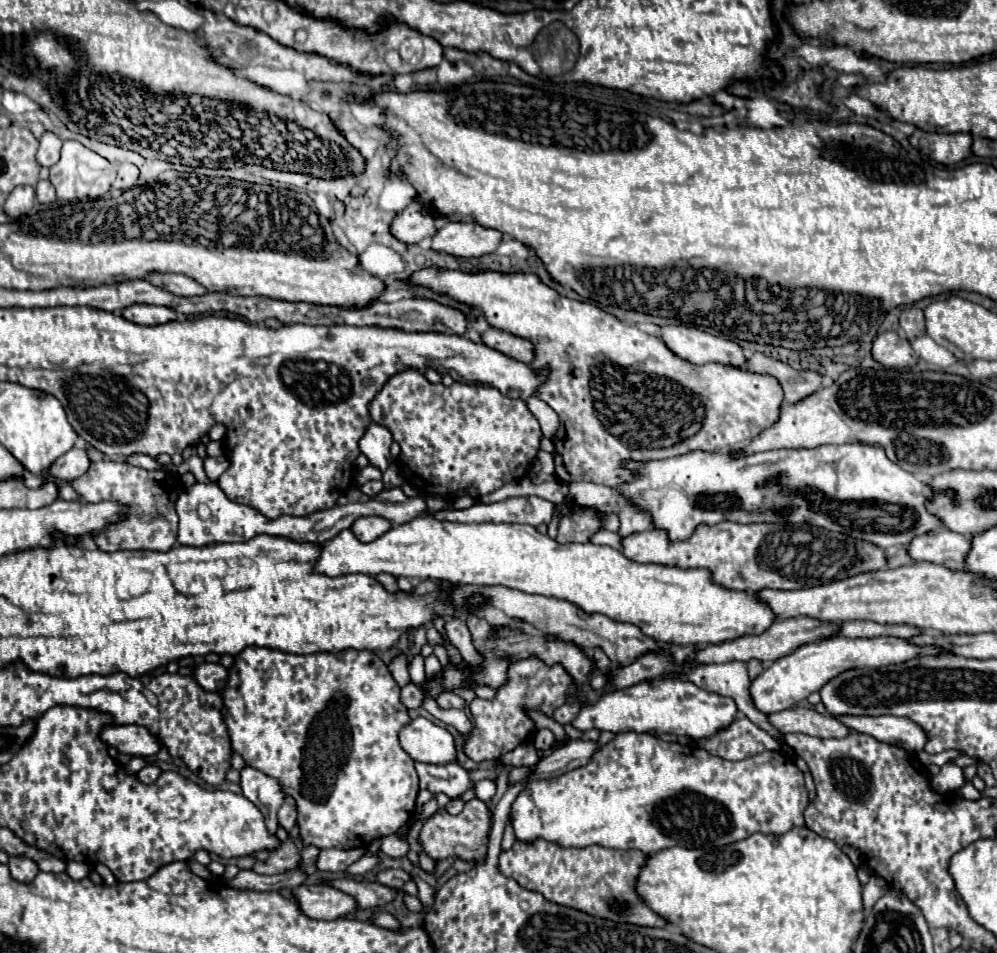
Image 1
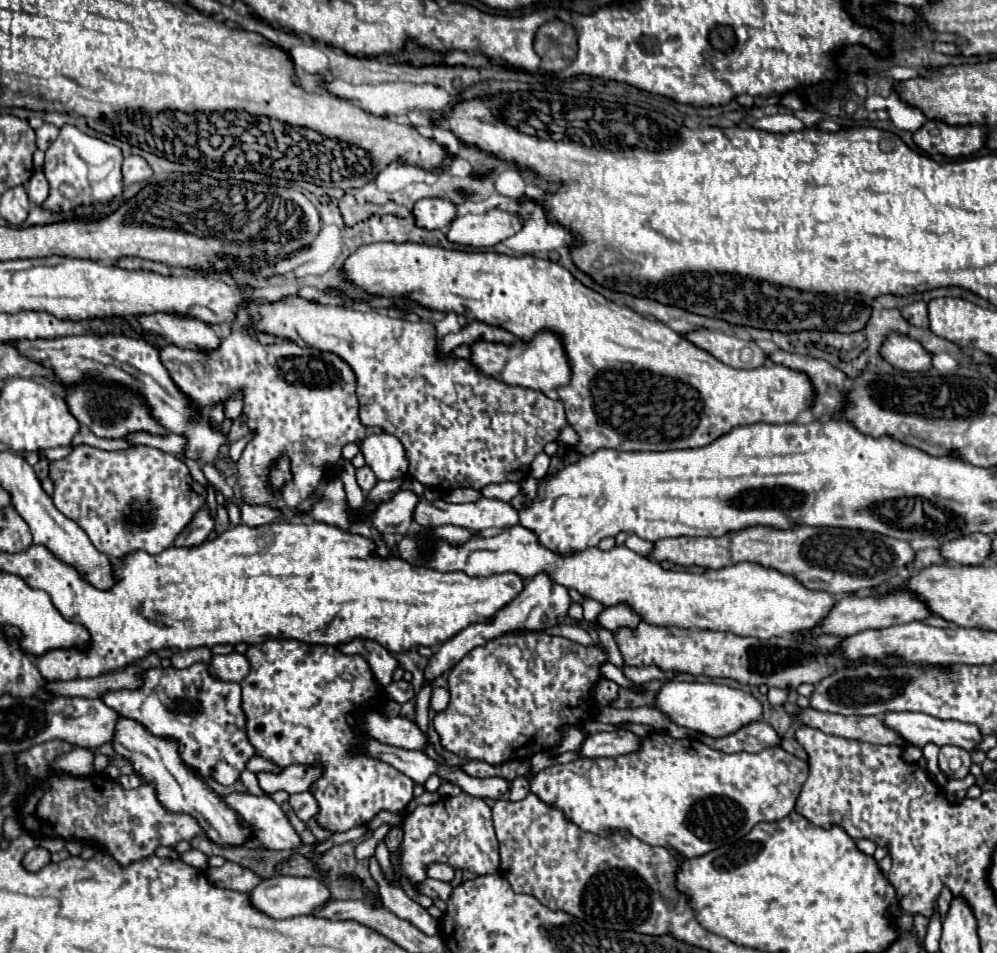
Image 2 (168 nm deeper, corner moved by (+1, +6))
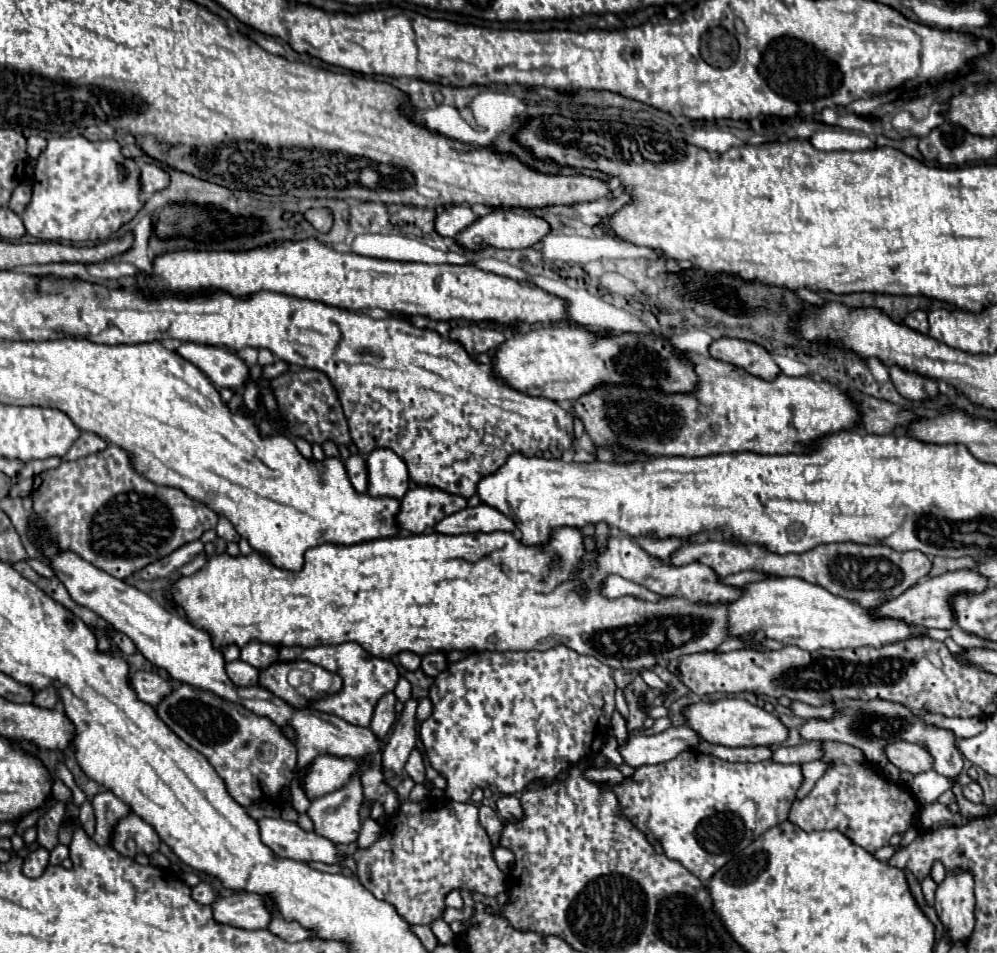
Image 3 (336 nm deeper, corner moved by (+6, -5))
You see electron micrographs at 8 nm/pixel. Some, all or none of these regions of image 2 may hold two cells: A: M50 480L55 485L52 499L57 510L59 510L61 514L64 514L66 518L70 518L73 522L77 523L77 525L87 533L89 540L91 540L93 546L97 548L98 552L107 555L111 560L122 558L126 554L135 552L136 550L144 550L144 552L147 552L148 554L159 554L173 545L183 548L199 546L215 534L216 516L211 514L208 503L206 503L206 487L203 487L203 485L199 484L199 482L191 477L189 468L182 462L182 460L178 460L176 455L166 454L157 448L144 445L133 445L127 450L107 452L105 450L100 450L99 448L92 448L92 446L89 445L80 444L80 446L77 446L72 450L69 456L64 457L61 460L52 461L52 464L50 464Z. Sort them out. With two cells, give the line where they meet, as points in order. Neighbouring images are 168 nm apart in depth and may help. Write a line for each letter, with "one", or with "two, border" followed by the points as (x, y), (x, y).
A: two, border (205, 502), (176, 536), (174, 544)

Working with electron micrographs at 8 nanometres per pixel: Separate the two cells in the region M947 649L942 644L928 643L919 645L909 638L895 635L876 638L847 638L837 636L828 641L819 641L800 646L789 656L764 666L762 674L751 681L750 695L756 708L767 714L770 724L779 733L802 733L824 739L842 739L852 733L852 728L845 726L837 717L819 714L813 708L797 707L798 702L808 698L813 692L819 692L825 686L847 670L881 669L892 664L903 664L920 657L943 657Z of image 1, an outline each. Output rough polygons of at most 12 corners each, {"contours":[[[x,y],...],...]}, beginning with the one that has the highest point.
{"contours":[[[837,636],[764,666],[763,714],[797,707],[847,670],[943,657],[942,644]],[[793,707],[768,715],[779,733],[842,739],[852,733],[837,717]]]}

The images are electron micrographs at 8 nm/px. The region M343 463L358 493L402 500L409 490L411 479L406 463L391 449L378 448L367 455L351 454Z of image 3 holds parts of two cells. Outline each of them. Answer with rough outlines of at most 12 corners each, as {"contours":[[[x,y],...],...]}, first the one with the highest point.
{"contours":[[[397,453],[365,455],[371,497],[402,500],[410,477]],[[365,455],[343,460],[350,483],[358,493],[367,493]]]}

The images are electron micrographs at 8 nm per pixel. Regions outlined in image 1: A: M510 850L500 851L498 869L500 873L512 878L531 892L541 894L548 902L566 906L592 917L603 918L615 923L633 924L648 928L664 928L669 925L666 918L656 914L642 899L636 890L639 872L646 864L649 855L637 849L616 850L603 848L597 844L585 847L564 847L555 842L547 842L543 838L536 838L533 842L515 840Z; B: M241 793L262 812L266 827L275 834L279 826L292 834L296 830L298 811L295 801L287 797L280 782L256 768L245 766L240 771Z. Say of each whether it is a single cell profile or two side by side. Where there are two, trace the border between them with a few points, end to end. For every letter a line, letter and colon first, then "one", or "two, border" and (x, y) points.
A: one
B: two, border (287, 797), (282, 802), (276, 815), (279, 825)

